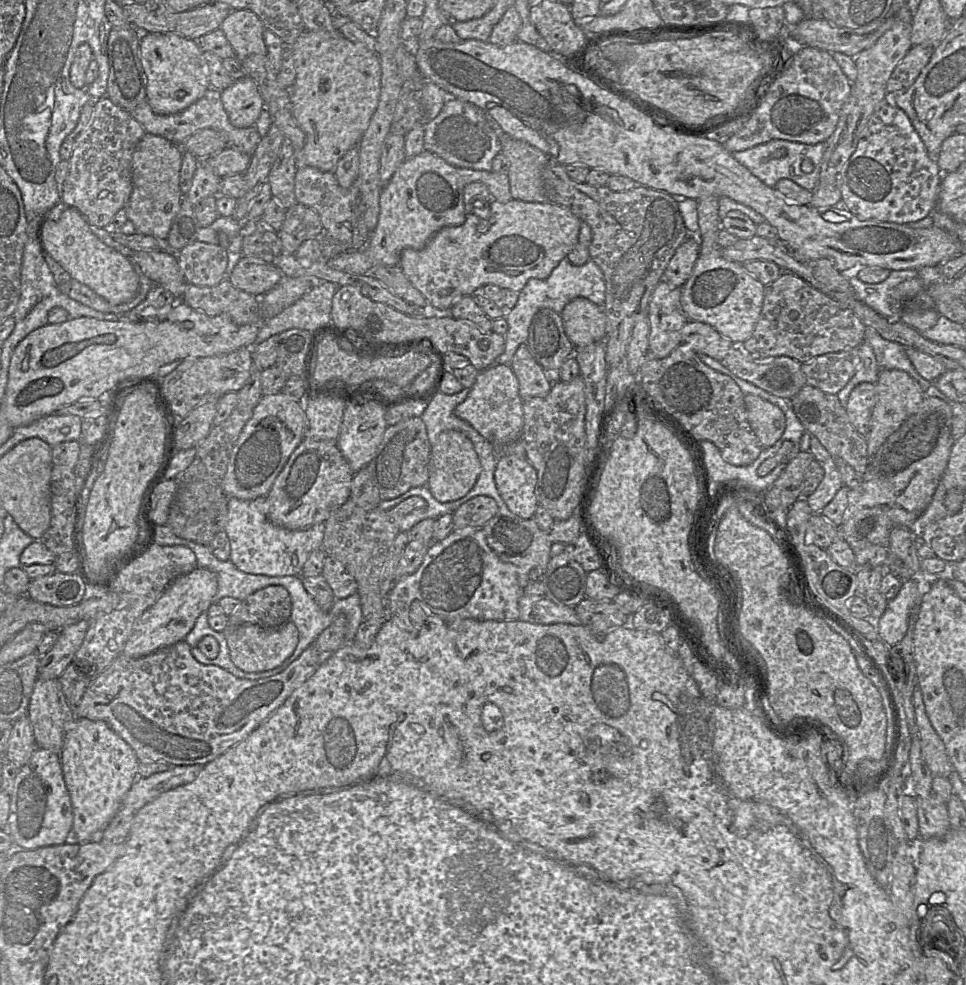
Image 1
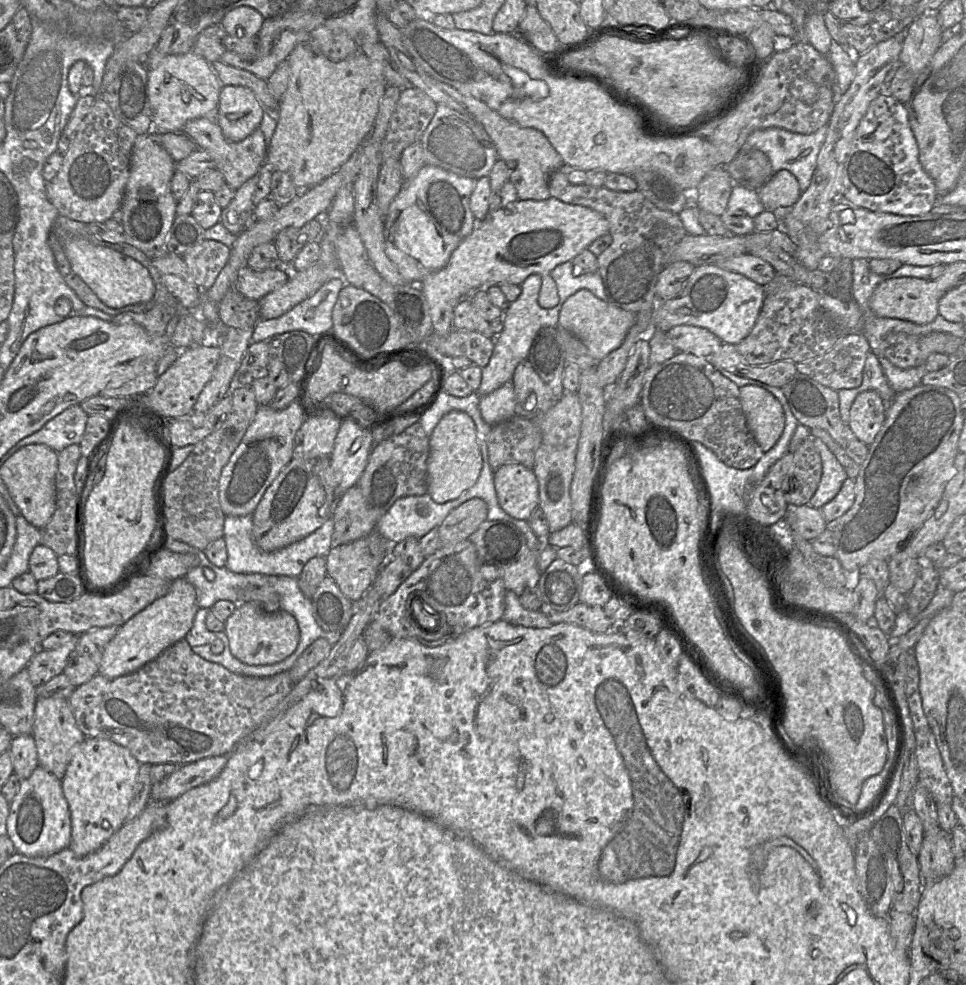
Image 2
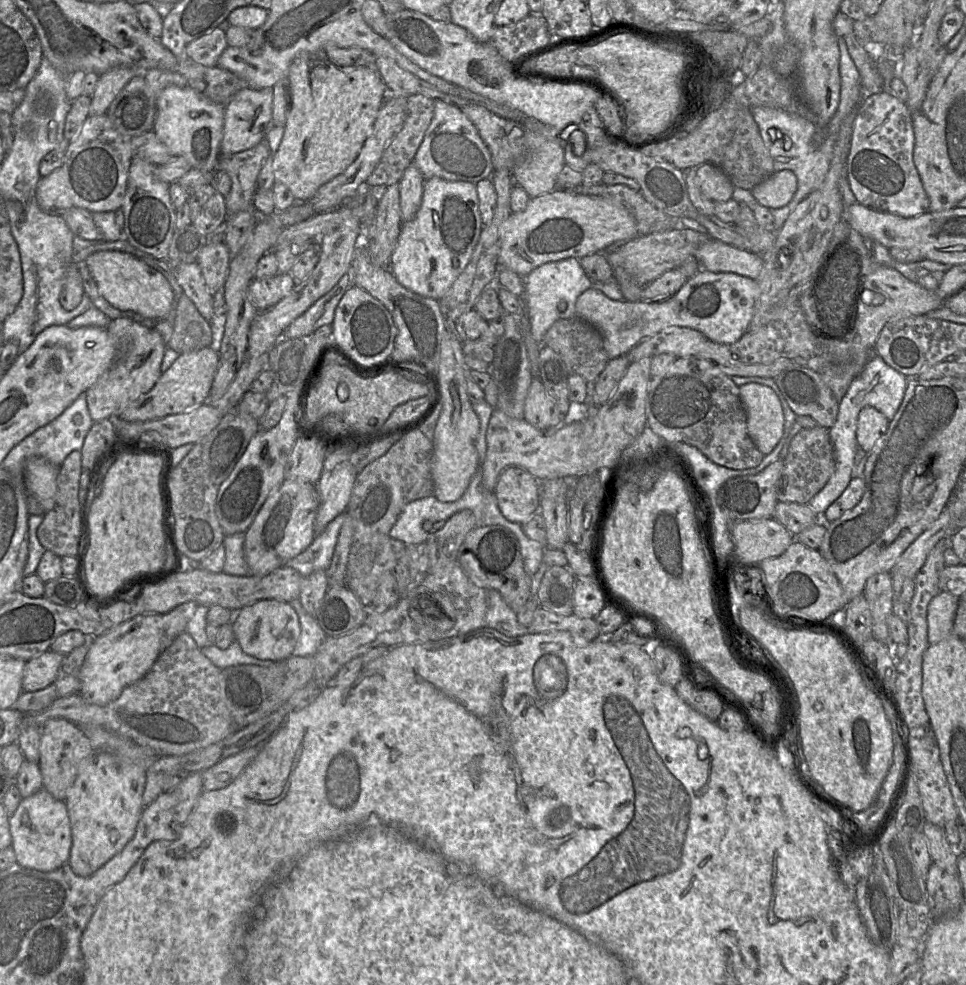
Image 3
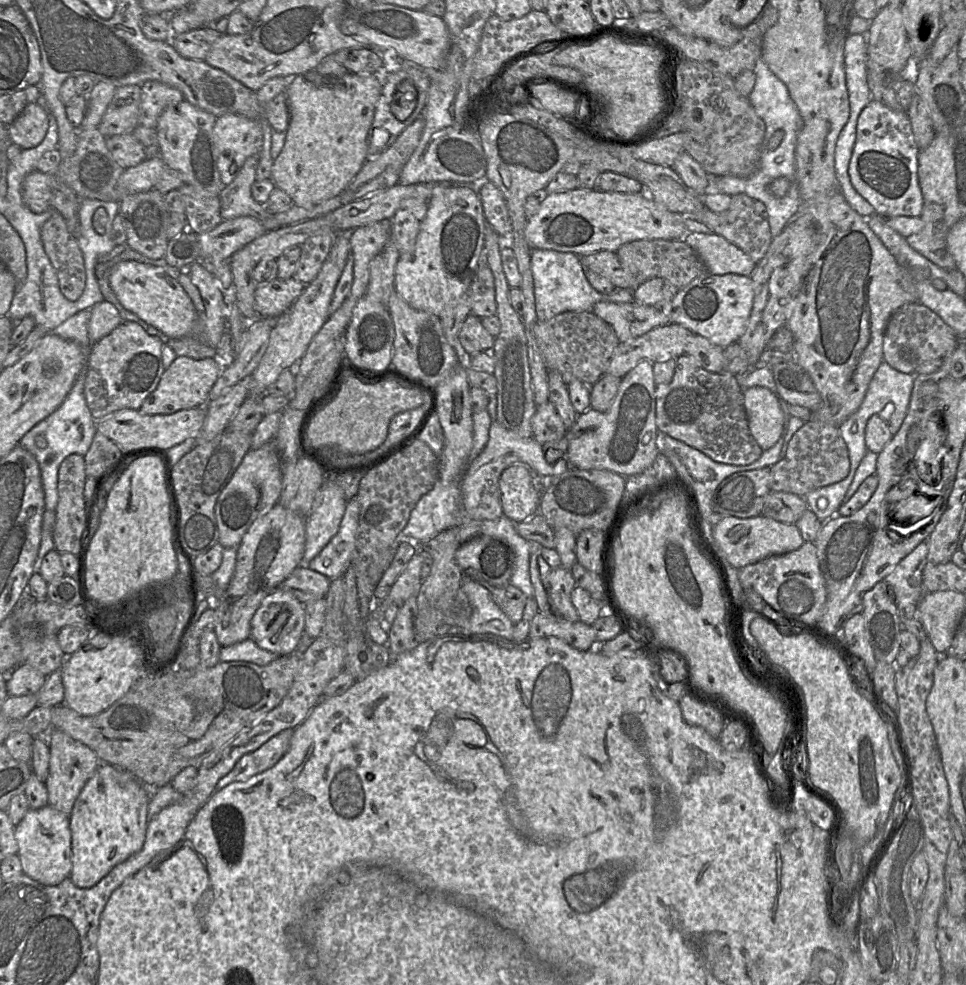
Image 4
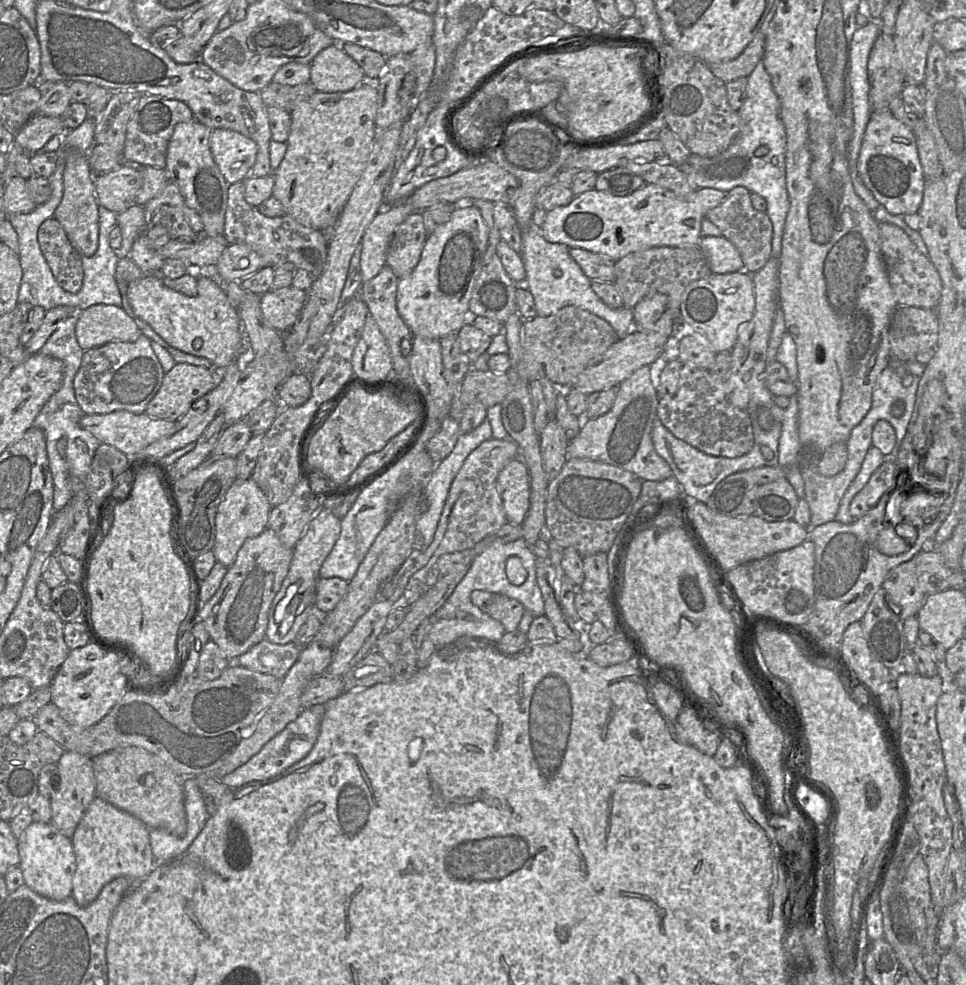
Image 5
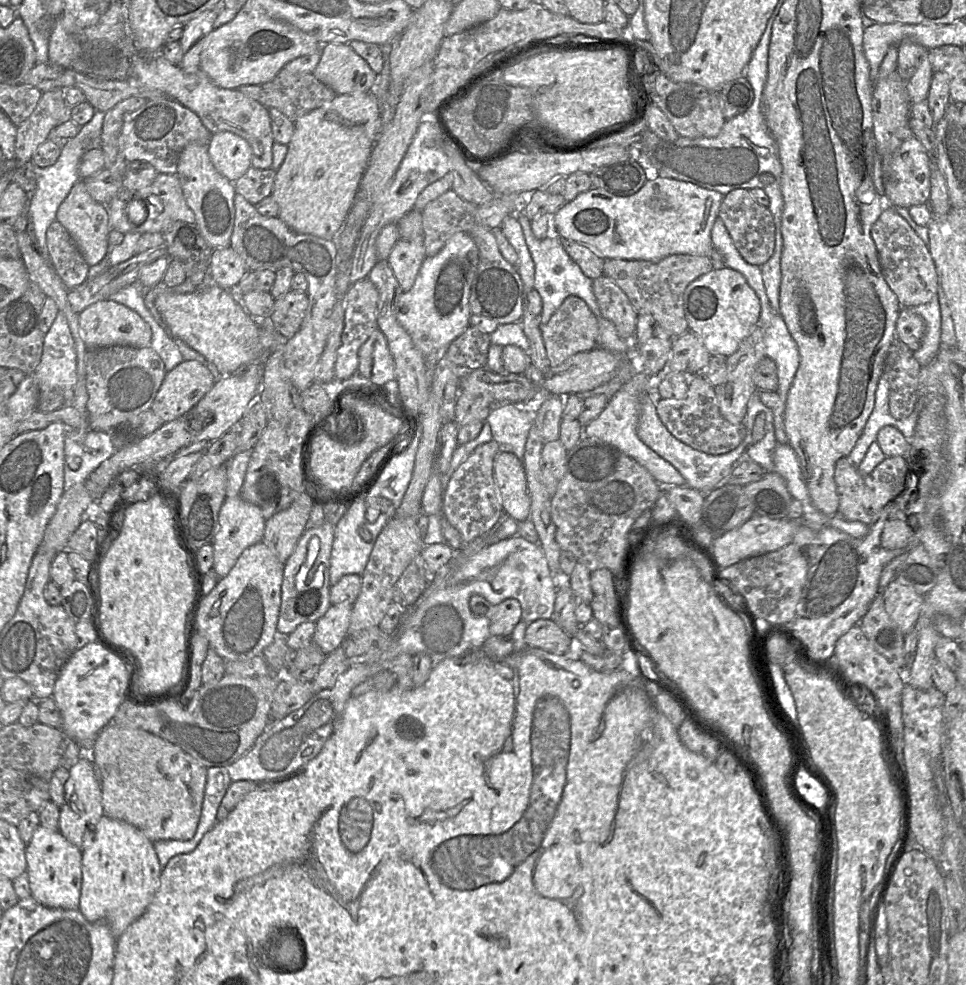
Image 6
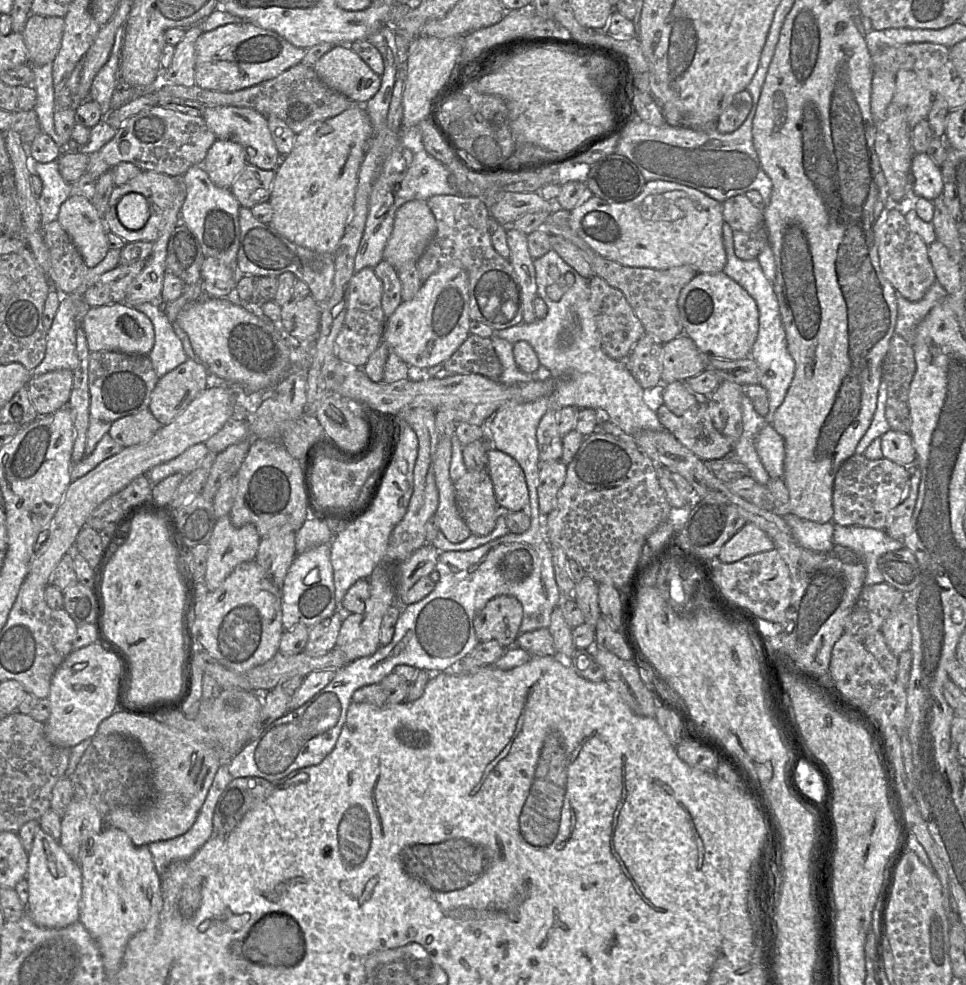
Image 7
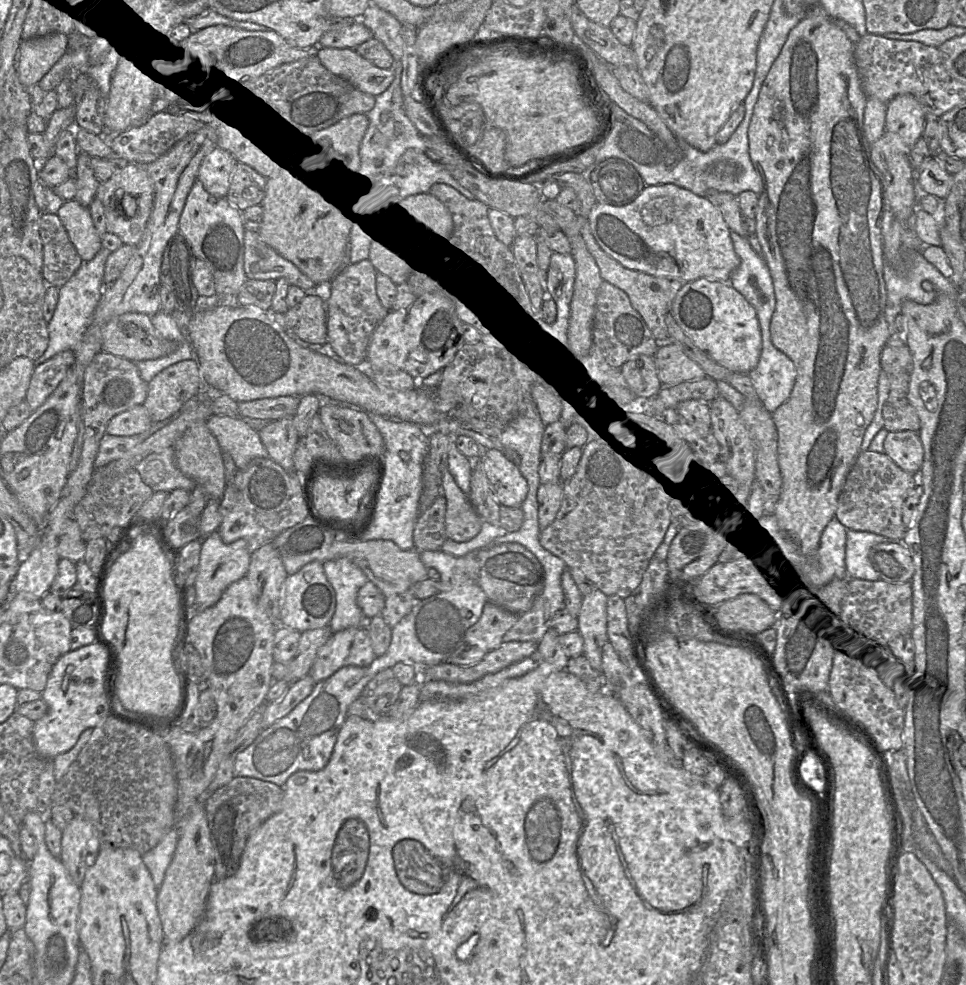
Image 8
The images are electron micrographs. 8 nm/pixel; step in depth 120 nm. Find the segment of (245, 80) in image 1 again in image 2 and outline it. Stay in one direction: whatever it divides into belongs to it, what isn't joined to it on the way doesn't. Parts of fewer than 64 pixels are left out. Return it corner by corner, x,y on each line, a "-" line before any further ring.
223,86
216,113
224,137
239,142
259,128
265,108
251,89
244,86

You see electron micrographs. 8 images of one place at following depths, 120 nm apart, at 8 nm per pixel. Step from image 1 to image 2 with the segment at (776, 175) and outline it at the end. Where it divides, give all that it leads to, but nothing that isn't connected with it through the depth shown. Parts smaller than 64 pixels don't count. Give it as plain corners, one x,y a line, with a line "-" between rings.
824,125
812,134
799,134
781,128
767,128
752,132
734,159
723,165
729,173
734,185
749,186
743,178
743,156
752,149
757,149
765,153
776,173
780,170
790,171
798,180
800,190
803,193
810,186
812,176
817,166
817,158
824,144
828,131
828,126

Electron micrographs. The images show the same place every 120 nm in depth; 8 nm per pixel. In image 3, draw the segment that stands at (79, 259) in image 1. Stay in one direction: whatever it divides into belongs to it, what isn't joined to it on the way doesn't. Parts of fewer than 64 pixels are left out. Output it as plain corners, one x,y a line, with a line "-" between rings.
98,251
85,262
99,293
115,308
154,320
165,318
174,309
174,292
168,280
144,261
120,251

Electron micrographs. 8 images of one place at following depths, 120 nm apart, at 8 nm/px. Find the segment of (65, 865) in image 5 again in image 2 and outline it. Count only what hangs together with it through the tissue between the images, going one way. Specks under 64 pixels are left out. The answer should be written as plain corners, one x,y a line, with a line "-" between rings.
38,765
30,777
21,780
19,791
10,802
6,825
16,852
25,856
49,856
69,847
71,819
62,782

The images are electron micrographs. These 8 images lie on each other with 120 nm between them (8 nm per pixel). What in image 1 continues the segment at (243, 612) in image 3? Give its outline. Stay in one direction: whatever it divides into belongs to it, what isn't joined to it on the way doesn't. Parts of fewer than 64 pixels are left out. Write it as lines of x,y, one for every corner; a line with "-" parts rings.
291,620
277,628
262,628
254,624
228,624
223,633
232,662
244,672
261,672
280,666
293,654
298,643
298,630

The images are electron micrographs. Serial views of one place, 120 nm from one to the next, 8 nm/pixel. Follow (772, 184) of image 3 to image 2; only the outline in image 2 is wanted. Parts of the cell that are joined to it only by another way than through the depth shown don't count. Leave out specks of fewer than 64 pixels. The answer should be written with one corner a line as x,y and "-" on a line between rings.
780,170
758,189
758,197
765,210
792,207
802,192
797,178
788,170

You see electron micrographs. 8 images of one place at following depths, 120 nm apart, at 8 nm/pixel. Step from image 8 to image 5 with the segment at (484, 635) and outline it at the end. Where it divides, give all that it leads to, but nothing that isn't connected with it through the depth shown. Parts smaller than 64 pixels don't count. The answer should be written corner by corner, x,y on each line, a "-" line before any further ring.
473,590
471,601
483,612
499,621
506,632
518,628
525,611
524,606
518,600
488,591

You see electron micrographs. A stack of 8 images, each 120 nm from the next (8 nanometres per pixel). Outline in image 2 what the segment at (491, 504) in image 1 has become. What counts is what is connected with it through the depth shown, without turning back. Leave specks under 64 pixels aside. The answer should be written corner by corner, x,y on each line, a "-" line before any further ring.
472,498
453,509
438,527
440,548
455,545
474,533
487,520
488,506
481,498

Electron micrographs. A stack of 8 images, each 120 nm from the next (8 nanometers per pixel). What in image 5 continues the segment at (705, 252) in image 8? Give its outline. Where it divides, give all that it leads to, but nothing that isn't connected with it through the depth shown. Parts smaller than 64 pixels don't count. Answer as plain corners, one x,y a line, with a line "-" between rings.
647,183
633,193
623,196
592,189
575,196
567,205
548,211
541,231
548,242
565,244
569,248
582,248
608,256
615,262
630,253
651,247
698,247
702,237
702,220
708,211
724,201
726,195
727,193
714,188
699,188
687,196
679,197
670,190

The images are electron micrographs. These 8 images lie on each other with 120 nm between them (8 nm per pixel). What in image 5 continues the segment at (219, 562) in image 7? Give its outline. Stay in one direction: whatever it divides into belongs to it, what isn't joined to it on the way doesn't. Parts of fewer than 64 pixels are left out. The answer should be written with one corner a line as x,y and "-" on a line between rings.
237,477
217,509
216,541
213,549
210,550
214,552
216,560
226,567
231,567
246,539
256,537
268,528
272,507
265,493
252,477
246,480

